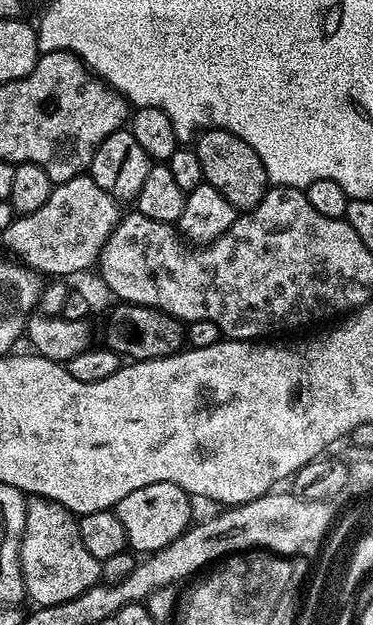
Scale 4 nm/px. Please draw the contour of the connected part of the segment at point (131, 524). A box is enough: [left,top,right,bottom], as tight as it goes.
[113,482,193,554]

